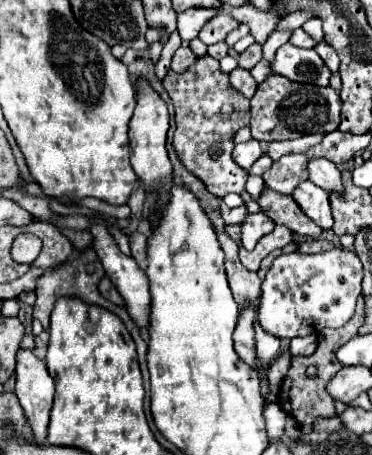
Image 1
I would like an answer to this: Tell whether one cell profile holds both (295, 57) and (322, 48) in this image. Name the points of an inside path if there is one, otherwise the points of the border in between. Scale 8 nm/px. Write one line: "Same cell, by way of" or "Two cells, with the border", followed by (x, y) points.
Two cells, with the border (314, 48), (314, 51), (320, 55), (333, 74)

